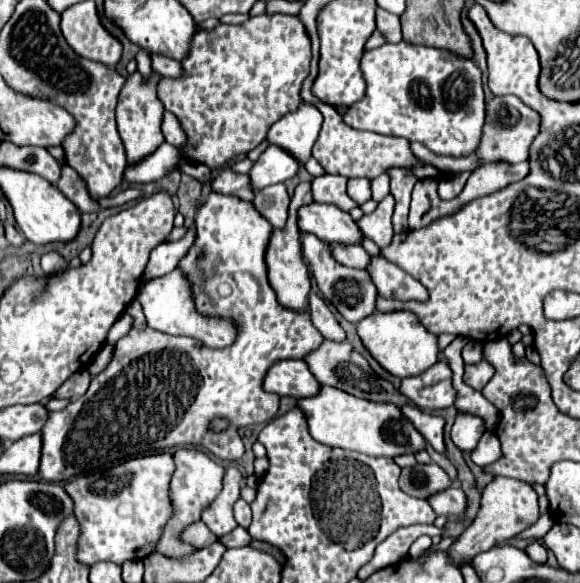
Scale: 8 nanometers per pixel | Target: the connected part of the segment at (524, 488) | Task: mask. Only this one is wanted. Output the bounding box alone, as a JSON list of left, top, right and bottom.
[446,477,540,565]

